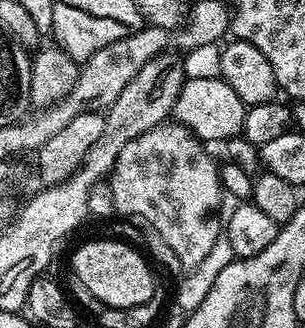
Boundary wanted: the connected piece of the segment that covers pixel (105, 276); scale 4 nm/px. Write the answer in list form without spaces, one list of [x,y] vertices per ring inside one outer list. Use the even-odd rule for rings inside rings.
[[[98,238],[95,242],[86,242],[70,258],[70,266],[78,277],[78,282],[103,307],[112,309],[130,309],[144,304],[152,296],[156,287],[154,274],[150,271],[147,255],[133,250],[126,242],[117,242],[114,238]]]

